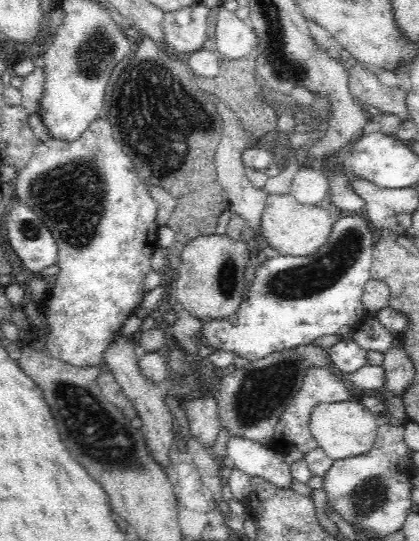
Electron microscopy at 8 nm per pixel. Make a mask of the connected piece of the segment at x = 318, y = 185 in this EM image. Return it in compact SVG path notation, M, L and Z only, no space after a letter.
M300 167L291 184L294 198L301 204L316 206L328 197L329 182L323 171Z

